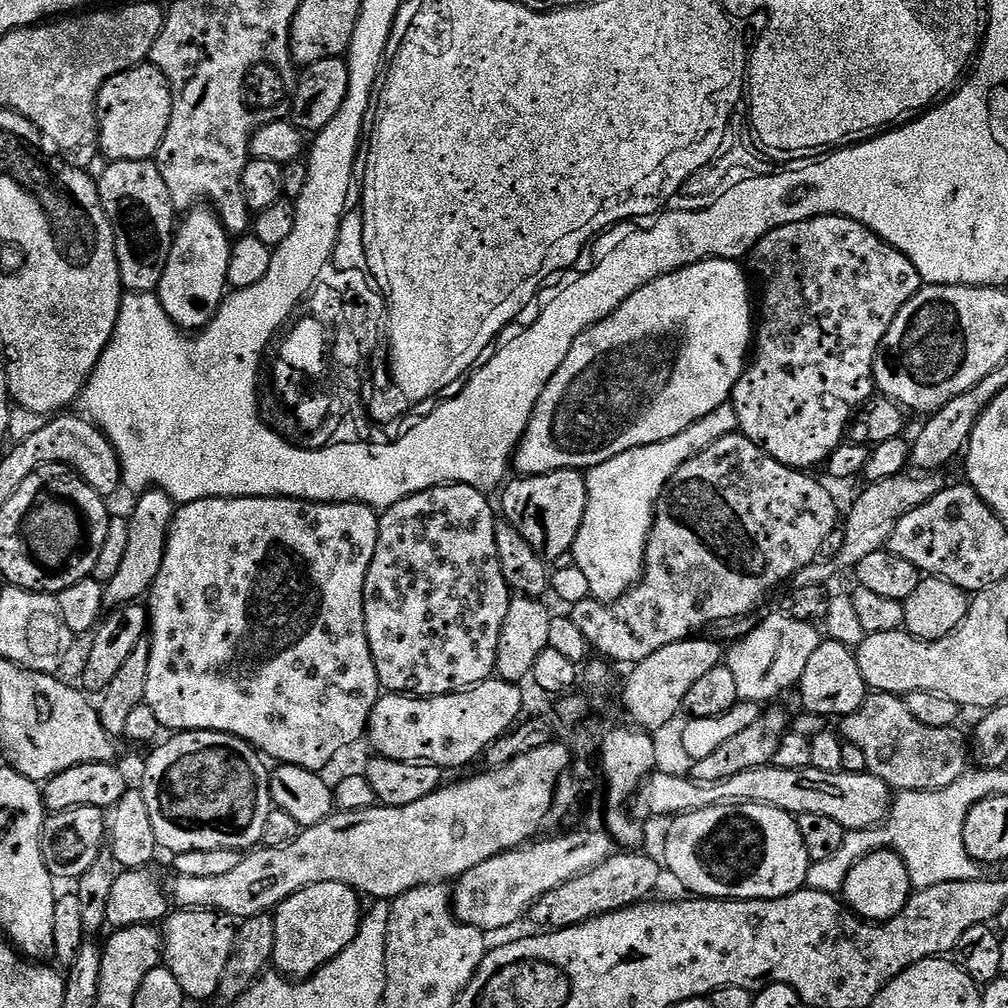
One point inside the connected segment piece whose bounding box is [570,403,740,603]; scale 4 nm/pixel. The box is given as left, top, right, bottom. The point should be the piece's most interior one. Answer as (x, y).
(622, 492)

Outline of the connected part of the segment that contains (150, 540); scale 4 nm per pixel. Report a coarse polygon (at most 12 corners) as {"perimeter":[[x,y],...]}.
{"perimeter":[[145,490],[127,517],[118,574],[104,585],[108,610],[147,597],[162,570],[177,505]]}

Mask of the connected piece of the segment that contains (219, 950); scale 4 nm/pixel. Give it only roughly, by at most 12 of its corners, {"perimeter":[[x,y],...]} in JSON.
{"perimeter":[[176,910],[162,960],[189,1001],[219,993],[235,933],[229,917]]}

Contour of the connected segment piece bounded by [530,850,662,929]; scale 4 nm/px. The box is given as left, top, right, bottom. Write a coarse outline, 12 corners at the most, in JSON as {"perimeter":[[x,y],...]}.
{"perimeter":[[620,850],[530,909],[569,928],[647,901],[659,859]]}

